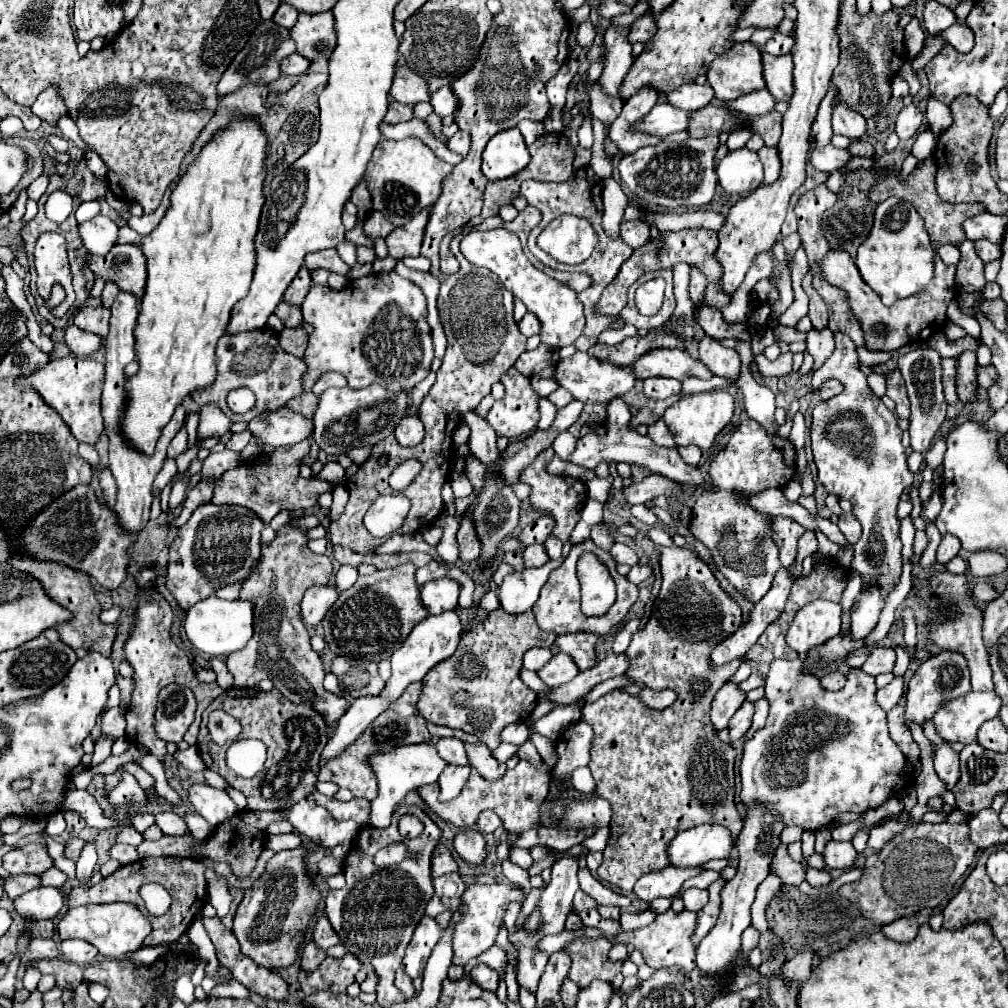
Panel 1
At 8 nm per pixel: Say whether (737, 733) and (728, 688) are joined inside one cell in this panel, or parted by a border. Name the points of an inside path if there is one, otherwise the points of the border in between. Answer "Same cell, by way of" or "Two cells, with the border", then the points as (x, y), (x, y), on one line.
Two cells, with the border (727, 728), (730, 718), (734, 716), (736, 710), (740, 708), (740, 706), (747, 700)

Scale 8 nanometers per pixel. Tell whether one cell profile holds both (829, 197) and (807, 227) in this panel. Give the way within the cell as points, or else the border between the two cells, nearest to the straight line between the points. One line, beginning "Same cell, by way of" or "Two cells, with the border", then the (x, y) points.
Same cell, by way of (815, 211)

